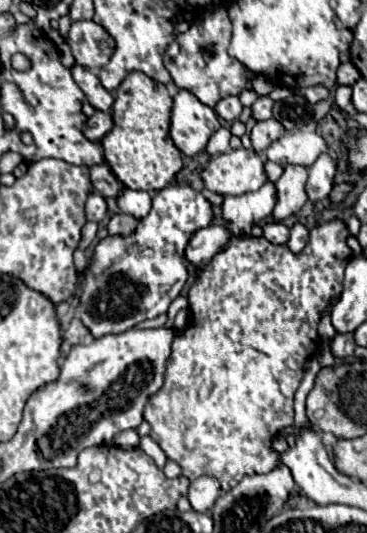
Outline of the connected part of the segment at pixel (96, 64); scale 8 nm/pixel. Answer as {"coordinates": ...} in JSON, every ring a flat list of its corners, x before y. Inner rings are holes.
{"coordinates":[[73,22,69,30,69,46,75,56,75,62,85,68,103,68,109,58,101,54,101,40,111,42,111,48,115,46,113,38,103,26,95,22]]}

